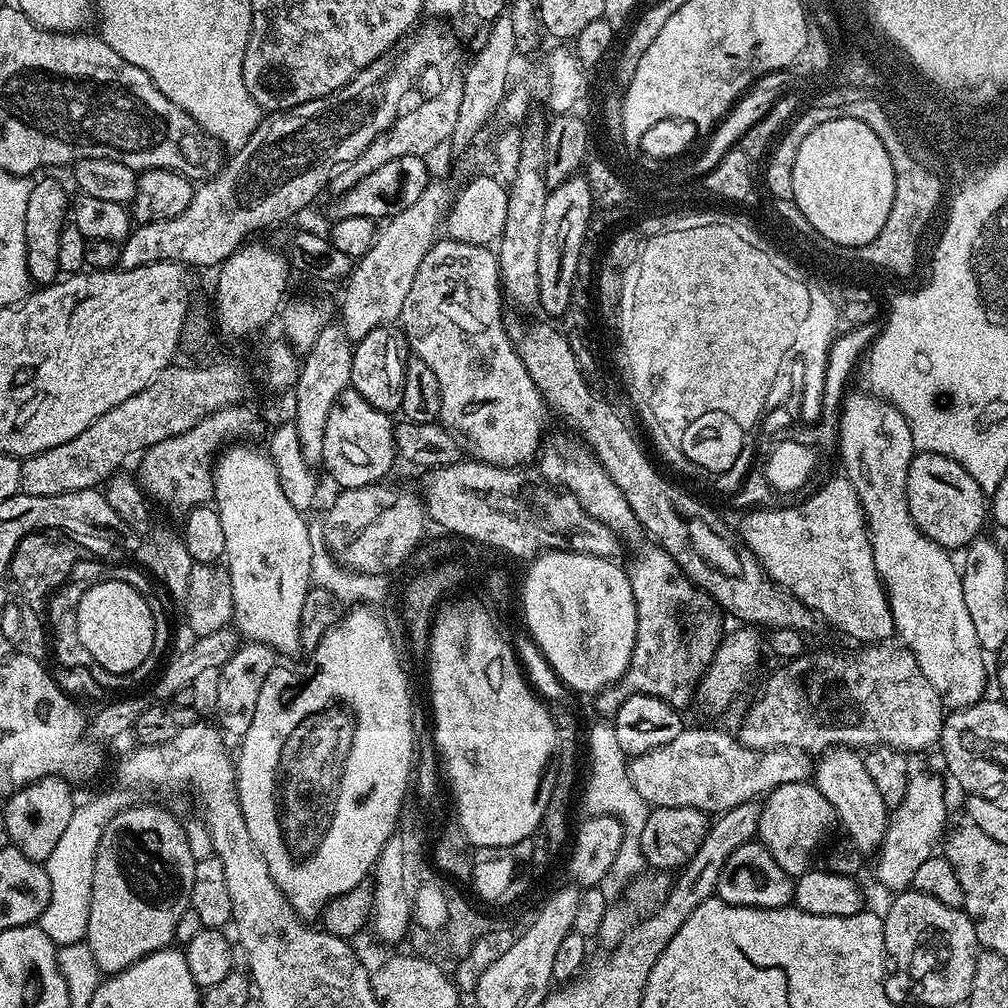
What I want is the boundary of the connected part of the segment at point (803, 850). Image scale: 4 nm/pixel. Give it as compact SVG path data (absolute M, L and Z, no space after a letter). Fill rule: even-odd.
M815 783L783 784L763 797L756 834L759 843L774 854L774 862L778 862L788 876L795 878L813 867L812 855L820 839L827 834L828 823L836 819L836 811L816 789Z

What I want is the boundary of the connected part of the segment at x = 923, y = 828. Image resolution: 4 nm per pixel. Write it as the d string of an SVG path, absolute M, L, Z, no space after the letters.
M913 771L908 778L906 786L906 798L888 817L888 829L886 838L882 842L879 852L875 853L876 880L884 888L889 888L889 893L899 894L912 888L914 874L922 867L922 862L930 858L941 847L946 836L944 823L948 820L948 800L944 797L944 784L932 772Z

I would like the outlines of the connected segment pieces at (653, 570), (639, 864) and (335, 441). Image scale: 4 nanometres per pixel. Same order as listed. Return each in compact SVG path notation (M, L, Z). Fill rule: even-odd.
M651 547L638 553L632 565L626 568L636 603L634 654L622 678L612 687L595 693L596 712L600 718L615 718L622 702L631 696L657 696L677 710L693 707L696 688L722 639L721 613L716 610L700 612L710 604L709 597L681 573L674 558L670 558L664 548ZM684 608L692 613L685 618L683 628L680 614Z
M596 722L588 732L588 785L584 788L584 804L589 813L598 816L613 816L622 822L624 841L618 850L618 858L610 873L611 879L624 884L632 880L640 871L645 871L644 851L640 848L642 826L646 826L646 818L650 805L638 794L634 782L628 773L629 757L625 756L622 746L618 746L618 734L615 727L608 722Z
M350 386L344 389L335 407L330 410L330 416L326 418L326 434L322 437L322 467L332 475L332 480L341 489L361 488L371 484L379 484L384 476L392 468L392 463L397 463L396 443L392 433L394 420L391 415L366 402L362 394L358 394Z

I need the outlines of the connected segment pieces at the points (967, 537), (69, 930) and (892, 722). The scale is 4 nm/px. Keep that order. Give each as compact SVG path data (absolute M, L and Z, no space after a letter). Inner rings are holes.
M916 452L906 474L906 498L910 514L926 534L938 546L949 550L967 549L981 535L986 520L986 493L970 478L970 474L958 462L933 452Z
M104 792L101 796L86 801L85 804L77 803L70 814L70 822L66 826L66 831L62 833L62 839L54 846L50 858L43 861L44 869L48 871L50 878L50 902L39 918L38 927L44 931L46 938L50 938L58 946L78 944L87 937L90 894L92 893L92 867L96 861L98 842L102 838L104 827L115 818L117 812L123 812L126 807L123 796L125 793L120 792Z
M887 643L870 644L867 646L856 646L853 652L816 652L797 656L795 660L789 660L768 680L768 685L764 688L764 693L757 698L752 704L752 709L744 716L744 721L740 724L740 732L738 731L738 739L741 744L745 744L747 748L754 750L766 750L767 748L796 748L799 752L809 754L823 754L833 748L850 748L853 750L867 750L877 748L879 744L889 744L892 748L897 748L899 752L905 754L913 754L912 752L920 752L923 748L928 748L939 741L942 734L942 726L944 725L944 717L946 709L943 700L940 699L938 690L934 690L934 686L930 684L926 678L926 674L922 674L922 670L918 666L918 662L914 654L903 646L897 648L888 648Z

